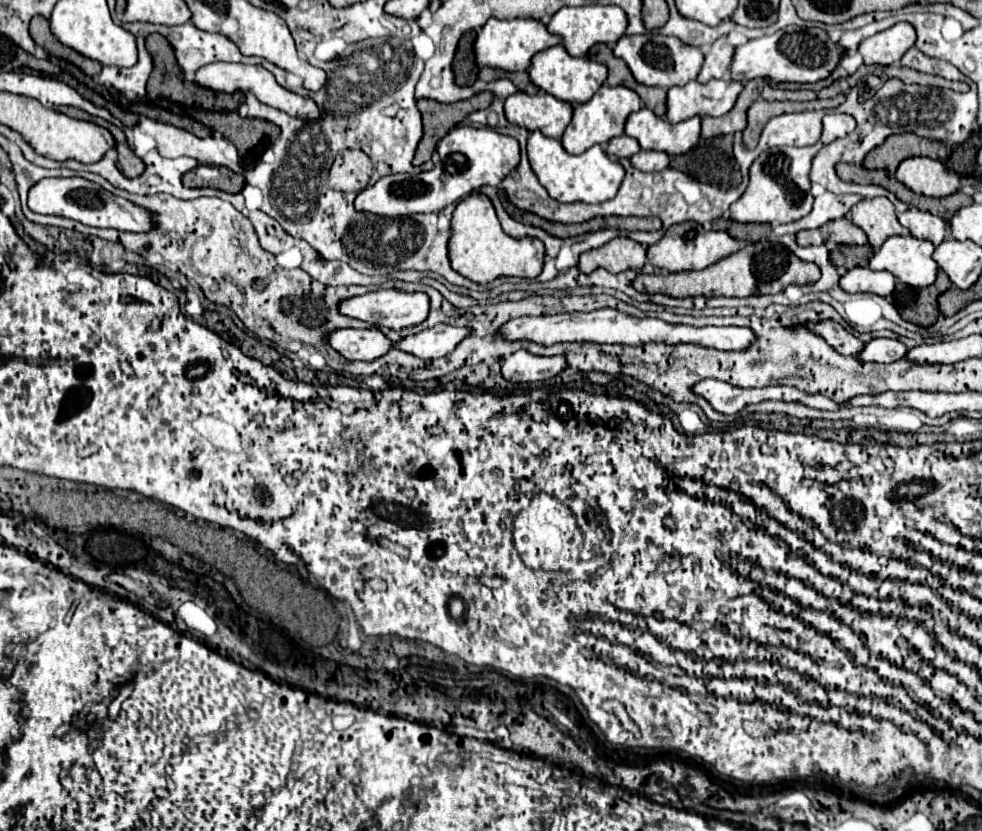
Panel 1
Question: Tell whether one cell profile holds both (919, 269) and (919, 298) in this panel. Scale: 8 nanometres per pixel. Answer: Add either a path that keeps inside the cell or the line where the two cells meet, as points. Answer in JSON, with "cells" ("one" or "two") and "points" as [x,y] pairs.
{"cells":"two","points":[[897,282],[902,282],[906,285],[917,288],[929,287],[936,280],[939,269]]}

